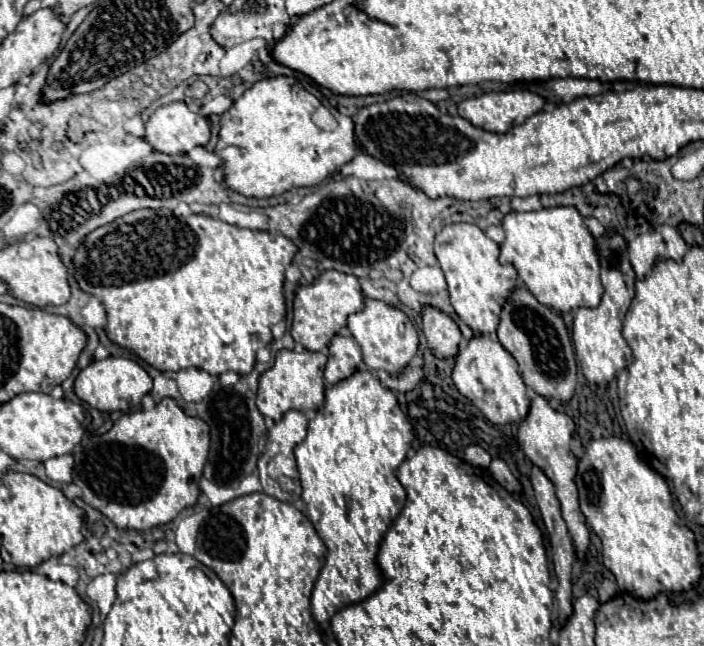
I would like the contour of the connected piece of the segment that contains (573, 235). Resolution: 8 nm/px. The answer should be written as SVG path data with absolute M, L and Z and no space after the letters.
M556 206L534 212L510 212L502 220L502 228L506 238L500 244L500 262L516 268L518 278L540 304L556 312L598 306L604 288L600 284L596 242L576 208Z

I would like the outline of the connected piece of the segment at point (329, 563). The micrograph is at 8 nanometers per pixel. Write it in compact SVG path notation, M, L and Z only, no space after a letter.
M360 368L352 376L326 386L326 402L316 416L308 422L306 438L294 448L300 484L302 484L302 504L304 514L314 524L318 536L328 548L326 562L320 570L320 576L312 590L312 614L322 628L328 626L330 618L344 606L368 598L382 586L382 576L376 566L378 544L384 538L392 518L400 514L406 502L406 490L396 478L400 462L406 458L414 432L408 418L398 406L396 394L390 388L384 388L376 376Z

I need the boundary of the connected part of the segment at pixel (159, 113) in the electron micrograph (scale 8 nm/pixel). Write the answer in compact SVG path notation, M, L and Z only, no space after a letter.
M172 102L168 106L160 106L146 122L146 134L144 140L162 154L178 154L178 152L190 152L194 146L204 146L210 138L210 124L204 116L190 110L186 102Z

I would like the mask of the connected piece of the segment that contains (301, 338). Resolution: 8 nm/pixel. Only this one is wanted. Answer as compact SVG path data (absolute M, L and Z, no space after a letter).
M336 270L322 272L312 284L300 284L294 290L294 318L292 318L292 338L306 350L324 350L332 336L346 326L346 318L364 308L364 296L356 276L342 274Z

